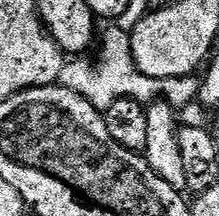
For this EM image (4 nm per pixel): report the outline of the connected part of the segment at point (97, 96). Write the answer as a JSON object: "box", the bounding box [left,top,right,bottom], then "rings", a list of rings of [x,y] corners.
{"box":[59,25,203,111],"rings":[[[115,25],[109,27],[105,33],[103,30],[100,43],[102,47],[102,59],[98,65],[86,62],[86,59],[76,59],[67,62],[60,74],[59,84],[74,92],[78,92],[84,99],[105,111],[111,104],[122,98],[137,97],[142,101],[150,101],[154,95],[166,94],[165,102],[174,109],[181,109],[188,103],[193,103],[199,96],[203,80],[197,74],[182,75],[178,78],[148,79],[141,75],[132,59],[132,39],[128,34]]]}

